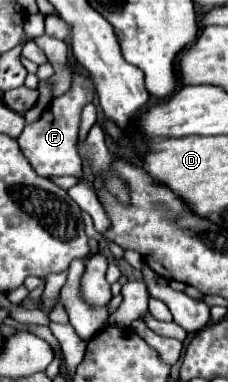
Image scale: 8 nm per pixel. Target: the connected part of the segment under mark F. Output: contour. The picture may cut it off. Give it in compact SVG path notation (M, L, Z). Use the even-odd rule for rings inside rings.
M75 76L71 90L63 94L59 100L55 98L57 104L49 104L41 118L35 124L27 124L23 134L17 138L21 152L39 176L75 176L79 178L79 182L85 182L82 160L77 154L77 132L81 108L93 100L93 94L95 90L91 86L91 78Z

